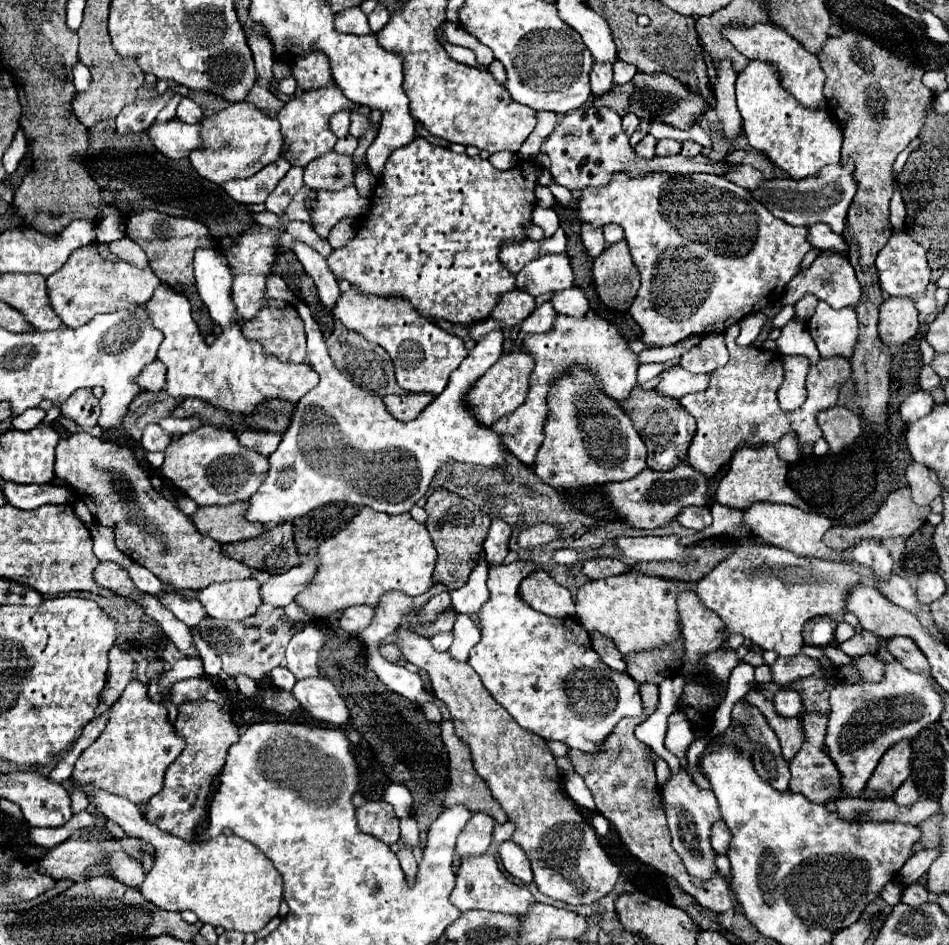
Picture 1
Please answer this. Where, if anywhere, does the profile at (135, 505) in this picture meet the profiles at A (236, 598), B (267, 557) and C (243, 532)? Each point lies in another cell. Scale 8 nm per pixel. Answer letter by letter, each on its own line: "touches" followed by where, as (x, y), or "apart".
A: touches (224, 582)
B: touches (237, 560)
C: touches (204, 534)

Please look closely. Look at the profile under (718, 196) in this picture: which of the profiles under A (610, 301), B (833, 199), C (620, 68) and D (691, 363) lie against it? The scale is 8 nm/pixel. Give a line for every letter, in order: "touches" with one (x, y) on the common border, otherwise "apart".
A: touches (637, 270)
B: touches (773, 214)
C: apart
D: touches (713, 332)

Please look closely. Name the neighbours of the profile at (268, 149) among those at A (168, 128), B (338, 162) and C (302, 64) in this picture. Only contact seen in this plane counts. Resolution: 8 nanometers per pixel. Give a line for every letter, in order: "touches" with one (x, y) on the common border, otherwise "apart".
A: touches (201, 140)
B: apart
C: apart

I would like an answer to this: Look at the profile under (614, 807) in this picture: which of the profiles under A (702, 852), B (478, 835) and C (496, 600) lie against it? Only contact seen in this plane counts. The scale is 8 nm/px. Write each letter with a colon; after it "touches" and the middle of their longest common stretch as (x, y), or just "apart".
A: touches (674, 848)
B: apart
C: touches (615, 725)

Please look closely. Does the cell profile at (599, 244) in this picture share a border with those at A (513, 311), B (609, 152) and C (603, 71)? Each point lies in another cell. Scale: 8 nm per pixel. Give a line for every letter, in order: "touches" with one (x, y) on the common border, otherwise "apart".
A: apart
B: apart
C: apart

